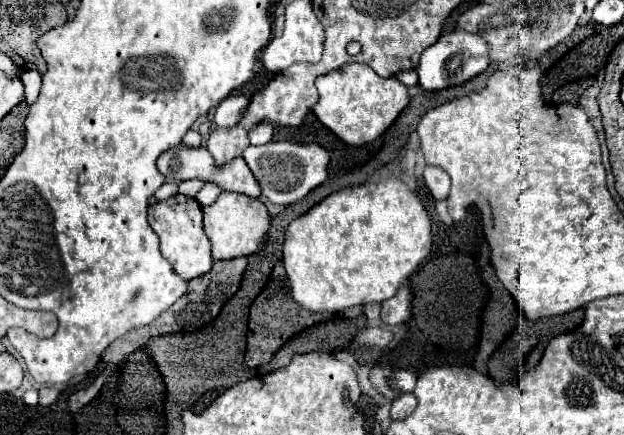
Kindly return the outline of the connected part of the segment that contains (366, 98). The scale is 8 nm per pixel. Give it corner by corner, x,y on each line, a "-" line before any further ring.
347,63
315,81
319,101
313,105
317,119
347,145
365,145
377,139
409,103
407,87
395,77
383,79
363,63

